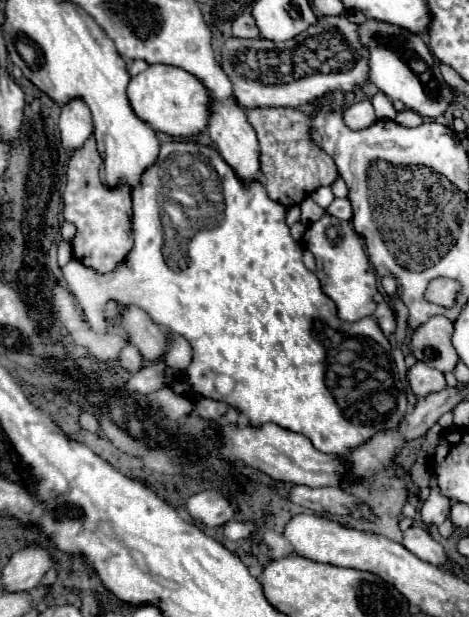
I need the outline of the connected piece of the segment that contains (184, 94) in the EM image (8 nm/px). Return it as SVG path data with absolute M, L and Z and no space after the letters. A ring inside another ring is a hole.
M150 65L146 71L132 77L128 83L128 99L136 117L146 121L154 131L172 137L200 133L206 127L206 117L210 117L206 87L194 75L170 65Z

